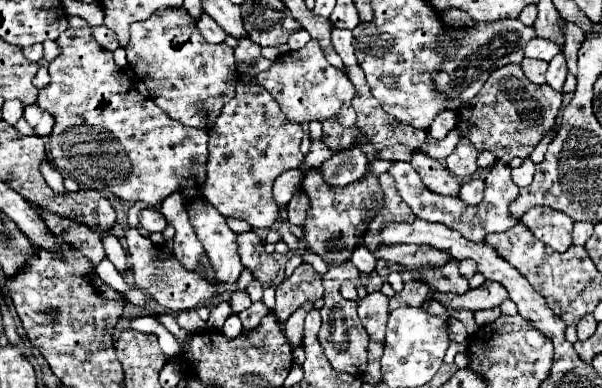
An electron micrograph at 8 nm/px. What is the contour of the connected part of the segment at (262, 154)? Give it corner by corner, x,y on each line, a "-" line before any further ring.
240,72
240,80
236,84
236,96
222,108
216,124
210,132
208,140
208,178
202,186
204,198
222,214
246,220
254,228
270,228
278,218
278,206
272,198
272,184
278,174
290,168
300,168
304,162
304,154
300,152
302,126
290,124
286,116
282,116
278,104
272,96
256,82
256,76
250,72

